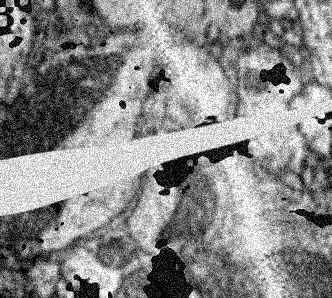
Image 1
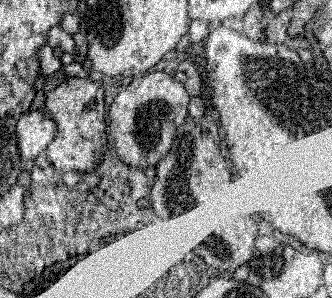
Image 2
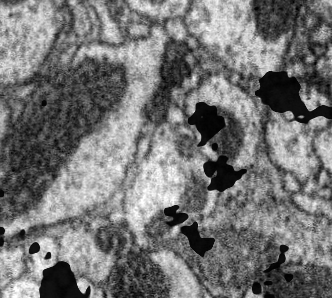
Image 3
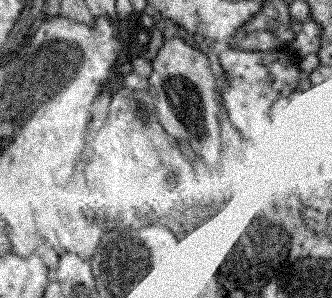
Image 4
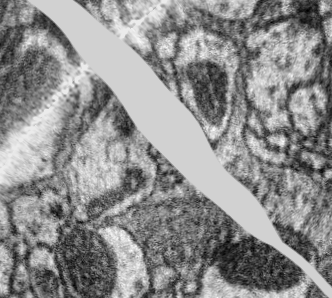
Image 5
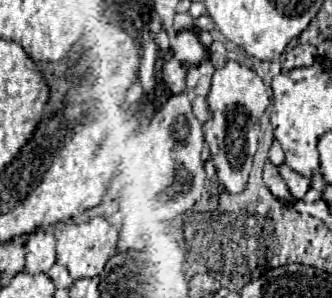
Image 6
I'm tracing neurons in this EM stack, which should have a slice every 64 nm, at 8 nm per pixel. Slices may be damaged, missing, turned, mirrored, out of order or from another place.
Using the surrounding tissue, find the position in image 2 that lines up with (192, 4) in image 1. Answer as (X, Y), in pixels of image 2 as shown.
(149, 46)

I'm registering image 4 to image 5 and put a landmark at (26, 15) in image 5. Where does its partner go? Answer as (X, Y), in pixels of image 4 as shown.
(45, 14)

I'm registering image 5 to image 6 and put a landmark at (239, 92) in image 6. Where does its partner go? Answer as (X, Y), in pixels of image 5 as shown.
(210, 55)

